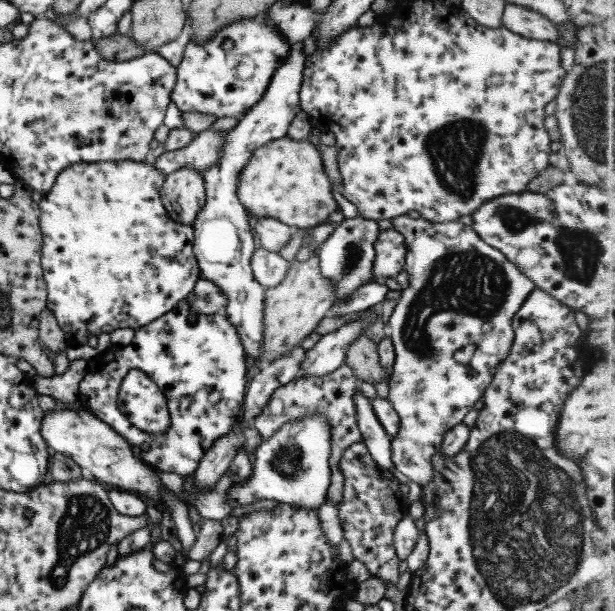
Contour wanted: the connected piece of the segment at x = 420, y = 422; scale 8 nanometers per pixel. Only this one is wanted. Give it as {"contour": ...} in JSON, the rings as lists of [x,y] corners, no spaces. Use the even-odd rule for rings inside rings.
{"contour":[[[400,215],[390,220],[391,229],[398,232],[404,238],[404,247],[406,247],[406,254],[404,256],[404,272],[407,274],[408,285],[400,291],[399,298],[395,302],[395,306],[392,308],[392,313],[388,318],[388,328],[390,328],[390,340],[393,346],[394,360],[391,375],[388,380],[388,393],[386,399],[392,405],[392,408],[397,412],[399,418],[398,432],[391,437],[391,460],[394,468],[407,476],[409,480],[416,482],[416,484],[422,486],[428,483],[432,479],[432,460],[430,457],[434,456],[440,449],[444,433],[448,432],[448,429],[461,422],[464,415],[472,409],[474,403],[478,398],[483,395],[484,389],[490,384],[490,380],[494,375],[494,372],[500,366],[502,360],[506,358],[506,354],[510,352],[510,346],[512,344],[512,338],[514,333],[512,332],[511,322],[514,313],[520,308],[522,302],[525,301],[526,296],[531,290],[535,289],[534,283],[530,281],[526,275],[522,274],[513,262],[508,259],[492,246],[488,246],[486,242],[482,241],[472,230],[471,226],[464,226],[460,222],[444,222],[434,223],[433,221],[427,221],[426,219],[414,219],[409,218],[407,215]],[[456,350],[462,350],[468,354],[468,362],[466,364],[458,364],[454,360],[454,352]]]}

